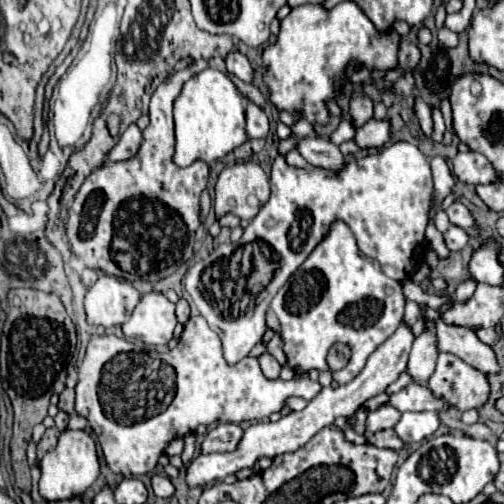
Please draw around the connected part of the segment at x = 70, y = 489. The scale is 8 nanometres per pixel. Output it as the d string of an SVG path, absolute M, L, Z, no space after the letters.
M62 430L58 444L52 452L44 454L42 462L42 478L40 478L40 494L44 500L66 500L70 496L80 496L88 486L100 476L100 464L96 456L96 442L86 430Z

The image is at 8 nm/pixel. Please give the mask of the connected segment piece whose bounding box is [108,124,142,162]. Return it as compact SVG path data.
M130 124L126 128L126 132L120 136L120 140L116 142L116 146L108 152L108 160L110 162L128 160L130 156L134 156L138 152L140 144L142 144L142 132L138 130L136 124Z

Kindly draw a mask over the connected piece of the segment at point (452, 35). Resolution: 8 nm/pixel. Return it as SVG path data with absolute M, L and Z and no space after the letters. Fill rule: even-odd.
M445 26L439 30L438 40L440 44L448 46L448 48L454 48L454 44L458 44L458 36L456 36L456 32L448 30Z

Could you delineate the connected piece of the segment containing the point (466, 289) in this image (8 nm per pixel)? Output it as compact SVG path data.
M466 280L466 282L462 282L462 284L456 288L454 302L458 302L458 304L464 304L464 302L468 302L468 300L474 296L476 284L478 284L476 280Z

